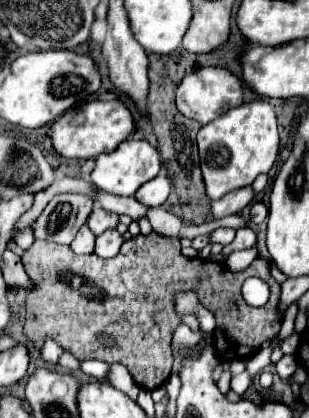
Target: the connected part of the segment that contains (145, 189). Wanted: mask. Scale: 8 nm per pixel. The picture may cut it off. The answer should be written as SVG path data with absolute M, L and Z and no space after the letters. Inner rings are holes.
M157 175L155 179L145 183L135 193L135 199L141 199L141 203L147 205L147 207L159 207L167 201L169 189L171 189L171 179L167 175Z

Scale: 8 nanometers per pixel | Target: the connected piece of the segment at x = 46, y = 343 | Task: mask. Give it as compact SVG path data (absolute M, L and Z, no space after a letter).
M45 335L45 337L43 337L43 349L41 349L41 353L43 353L43 359L45 359L45 361L57 363L57 359L59 359L59 355L61 355L61 347L59 347L49 335Z

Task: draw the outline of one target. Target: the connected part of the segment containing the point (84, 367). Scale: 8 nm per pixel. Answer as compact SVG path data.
M83 359L79 361L81 365L81 371L95 377L95 379L107 379L107 371L109 371L109 365L103 363L103 361L97 361L97 359Z

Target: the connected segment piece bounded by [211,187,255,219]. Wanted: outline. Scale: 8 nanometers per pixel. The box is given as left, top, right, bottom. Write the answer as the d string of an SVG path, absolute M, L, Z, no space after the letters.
M243 187L243 189L231 191L231 193L225 195L223 199L211 203L213 219L223 219L223 217L227 217L227 215L239 213L245 205L249 205L249 203L253 201L253 197L255 197L255 193L253 193L251 187Z

